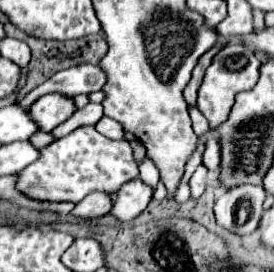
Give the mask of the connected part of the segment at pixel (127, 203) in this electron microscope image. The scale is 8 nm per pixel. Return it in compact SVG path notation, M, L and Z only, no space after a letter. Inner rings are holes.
M133 179L117 191L111 215L119 221L133 221L149 205L151 195L153 195L151 187L147 187L141 179Z

